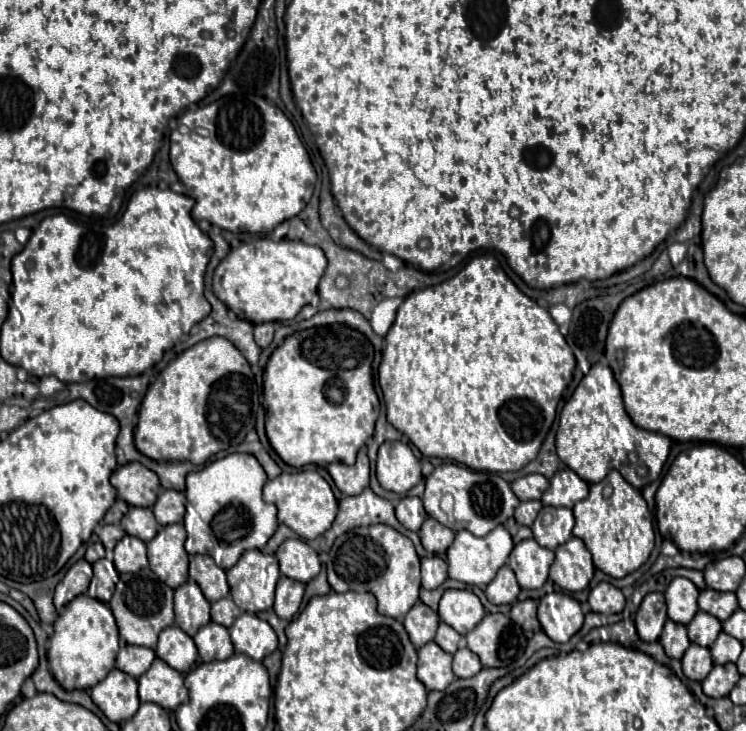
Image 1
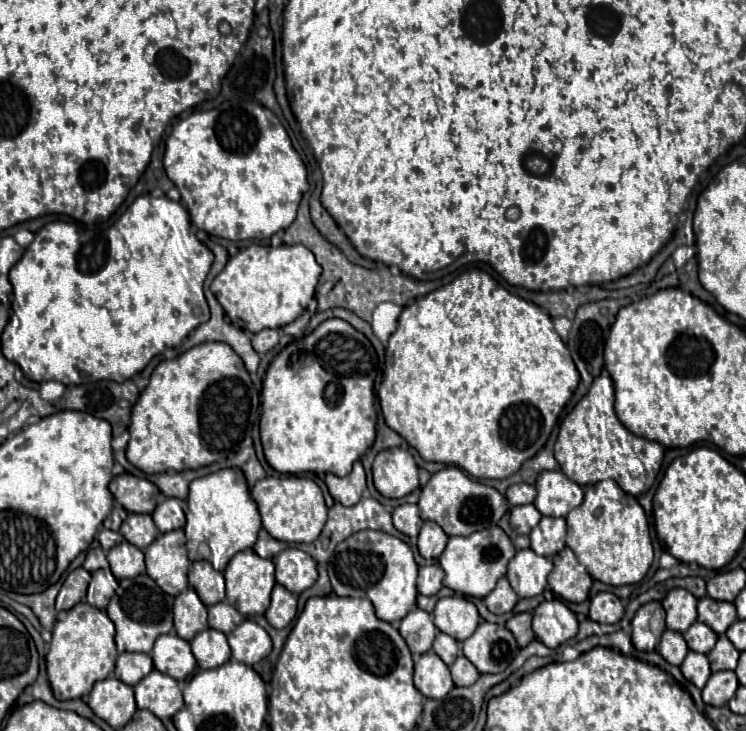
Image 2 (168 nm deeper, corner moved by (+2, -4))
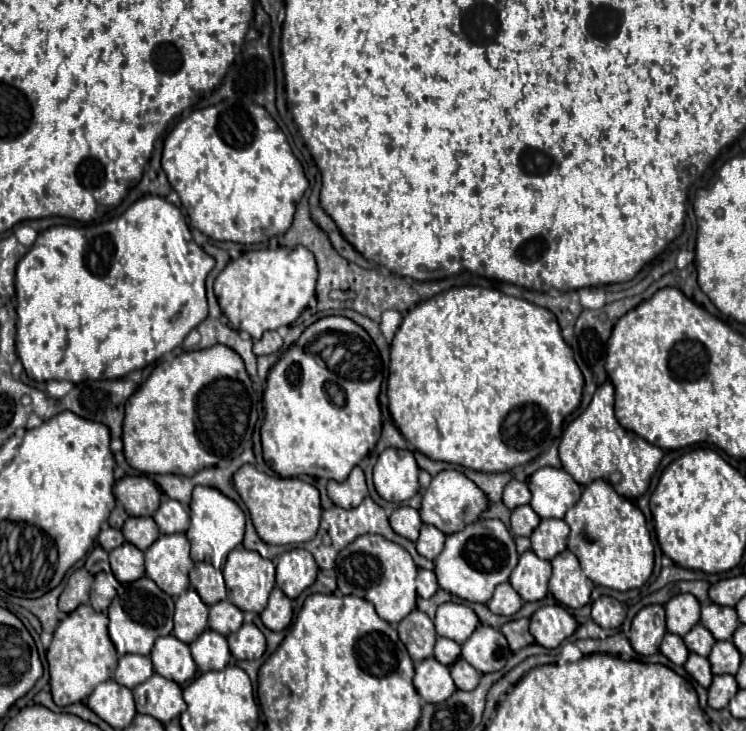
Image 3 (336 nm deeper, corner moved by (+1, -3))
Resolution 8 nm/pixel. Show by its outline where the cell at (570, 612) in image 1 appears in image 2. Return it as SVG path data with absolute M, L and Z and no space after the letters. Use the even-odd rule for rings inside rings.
M559 599L543 601L533 611L533 631L541 643L549 649L557 649L561 643L577 635L575 613Z

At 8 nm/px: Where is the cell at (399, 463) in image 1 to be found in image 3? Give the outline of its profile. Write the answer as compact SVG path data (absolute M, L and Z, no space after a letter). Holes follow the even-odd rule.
M386 448L374 466L376 492L388 502L410 500L418 492L418 472L410 450Z

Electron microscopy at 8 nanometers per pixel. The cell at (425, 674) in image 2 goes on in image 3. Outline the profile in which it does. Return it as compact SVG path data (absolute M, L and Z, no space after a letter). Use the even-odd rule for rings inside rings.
M426 658L416 666L414 688L422 696L424 702L436 704L450 698L456 690L456 684L450 676L448 666L440 664L434 658Z

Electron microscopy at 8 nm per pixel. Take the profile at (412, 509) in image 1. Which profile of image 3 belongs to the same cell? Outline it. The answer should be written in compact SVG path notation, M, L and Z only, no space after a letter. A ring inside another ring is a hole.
M400 506L392 512L390 516L390 524L394 528L394 532L398 532L400 536L408 538L408 540L416 540L418 538L418 532L420 532L420 526L422 526L422 520L420 520L420 514L418 510L410 508L410 506Z

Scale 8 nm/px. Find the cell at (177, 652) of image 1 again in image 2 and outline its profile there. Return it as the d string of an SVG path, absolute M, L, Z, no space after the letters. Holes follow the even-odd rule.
M165 633L155 641L151 659L153 659L153 665L157 671L161 671L177 681L183 681L185 677L193 675L197 669L189 643L181 637L177 637L175 633Z

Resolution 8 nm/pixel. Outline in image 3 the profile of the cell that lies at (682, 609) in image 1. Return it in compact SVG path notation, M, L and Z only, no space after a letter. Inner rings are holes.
M678 594L666 606L666 629L684 636L700 620L700 602L692 594Z

